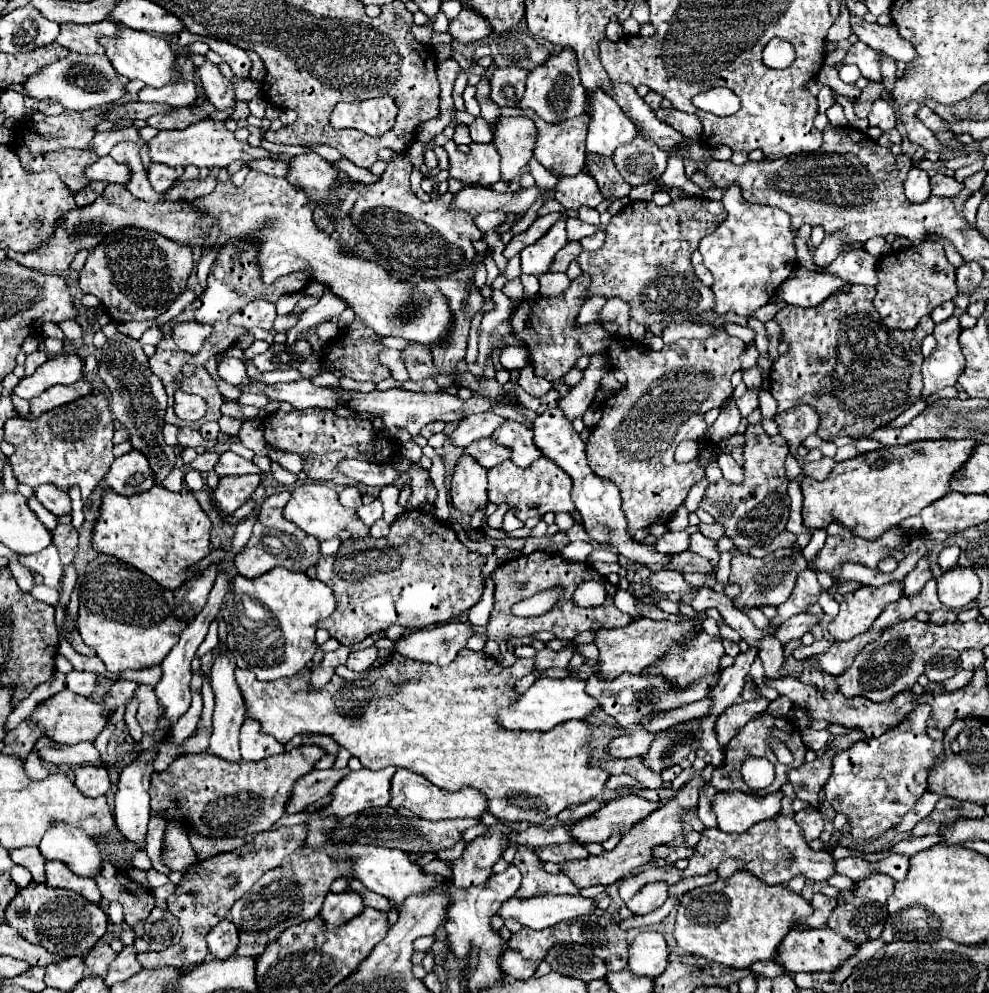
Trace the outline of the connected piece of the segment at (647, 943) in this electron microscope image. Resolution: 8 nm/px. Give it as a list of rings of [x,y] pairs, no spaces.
[[[642,932],[630,944],[628,968],[634,974],[642,976],[660,976],[668,964],[668,946],[662,934],[658,932]]]

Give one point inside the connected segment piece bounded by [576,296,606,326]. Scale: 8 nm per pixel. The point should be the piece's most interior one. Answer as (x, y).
(591, 309)

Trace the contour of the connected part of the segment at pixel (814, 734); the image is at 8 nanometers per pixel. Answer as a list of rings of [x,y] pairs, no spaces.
[[[814,728],[802,730],[802,742],[810,750],[820,750],[820,748],[828,746],[828,740],[830,740],[828,730],[814,730]]]

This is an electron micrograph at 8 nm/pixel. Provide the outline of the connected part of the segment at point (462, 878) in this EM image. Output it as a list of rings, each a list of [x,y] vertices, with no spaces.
[[[494,824],[490,826],[490,832],[486,836],[474,838],[464,854],[452,862],[452,884],[458,888],[470,888],[480,886],[488,880],[492,874],[494,862],[502,854],[502,846],[510,844],[506,838],[502,838],[502,832],[514,830],[514,824]]]

